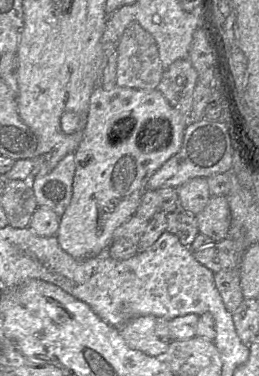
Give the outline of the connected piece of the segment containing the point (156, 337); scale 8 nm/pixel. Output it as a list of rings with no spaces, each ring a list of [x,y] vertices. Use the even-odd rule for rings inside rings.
[[[153,315],[136,317],[117,329],[130,348],[152,357],[162,358],[173,341],[168,320]]]

